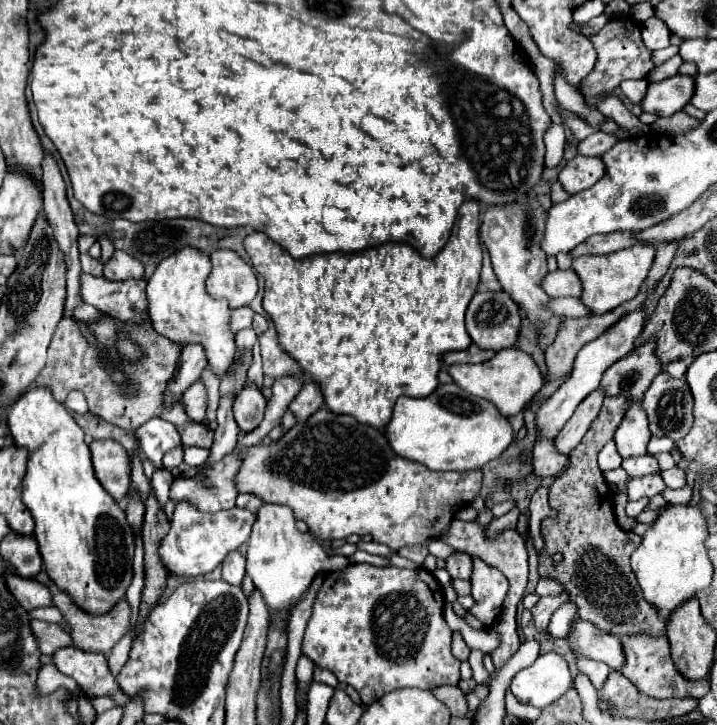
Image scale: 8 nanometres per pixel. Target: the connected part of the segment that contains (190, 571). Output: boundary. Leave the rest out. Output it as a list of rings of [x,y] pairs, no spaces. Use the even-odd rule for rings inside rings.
[[[180,501],[180,505],[176,505],[172,513],[170,531],[160,541],[158,555],[170,575],[180,577],[206,575],[224,561],[226,553],[238,549],[242,543],[248,541],[254,521],[256,515],[248,509],[232,507],[220,513],[200,513],[200,509],[194,509],[190,501]]]

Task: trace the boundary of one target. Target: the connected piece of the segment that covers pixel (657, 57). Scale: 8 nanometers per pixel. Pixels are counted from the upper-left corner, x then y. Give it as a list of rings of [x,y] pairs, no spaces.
[[[670,45],[670,47],[662,49],[662,51],[654,51],[654,53],[652,53],[652,63],[654,63],[654,65],[662,65],[664,61],[668,61],[668,57],[672,57],[672,55],[676,55],[676,53],[678,53],[678,47],[674,47],[674,45]]]

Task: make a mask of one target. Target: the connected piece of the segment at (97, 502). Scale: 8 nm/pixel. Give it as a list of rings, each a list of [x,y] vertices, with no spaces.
[[[34,387],[26,391],[8,409],[8,429],[16,447],[28,451],[28,471],[24,477],[22,501],[30,509],[36,529],[34,537],[44,559],[44,571],[56,583],[58,589],[66,591],[78,607],[92,615],[106,613],[126,595],[132,581],[132,559],[134,559],[134,535],[126,521],[126,513],[116,505],[112,497],[98,485],[92,469],[90,449],[84,443],[84,431],[78,427],[74,417],[66,411],[62,403],[52,397],[48,387]]]

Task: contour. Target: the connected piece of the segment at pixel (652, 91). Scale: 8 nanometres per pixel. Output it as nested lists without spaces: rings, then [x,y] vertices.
[[[674,75],[674,77],[664,79],[664,81],[650,83],[646,97],[640,105],[648,113],[668,117],[668,115],[682,111],[682,107],[692,99],[694,87],[696,87],[694,77]]]

